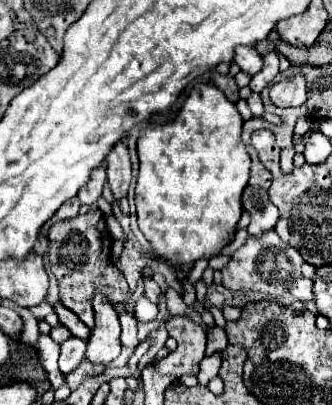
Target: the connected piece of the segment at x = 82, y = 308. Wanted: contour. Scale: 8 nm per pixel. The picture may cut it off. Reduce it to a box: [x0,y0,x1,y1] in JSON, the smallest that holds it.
[49,210,129,328]

